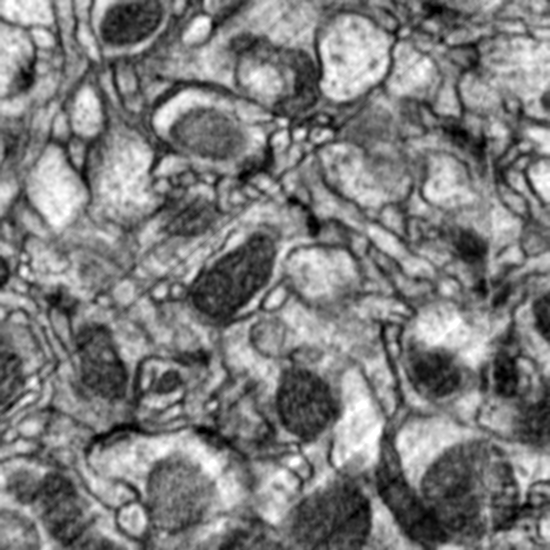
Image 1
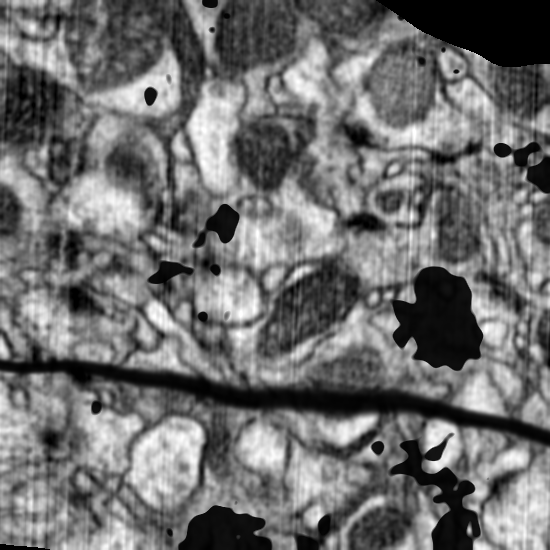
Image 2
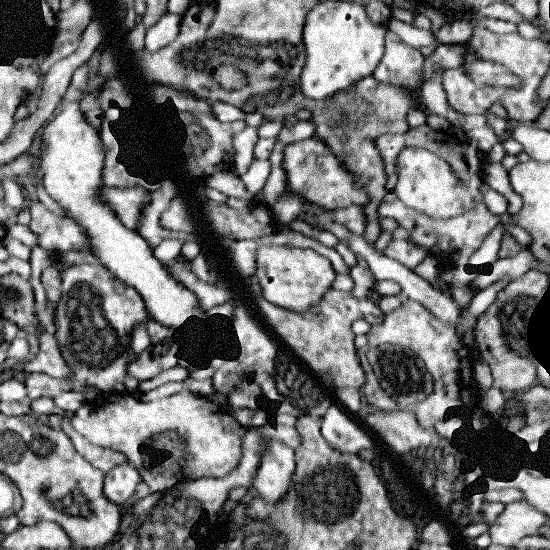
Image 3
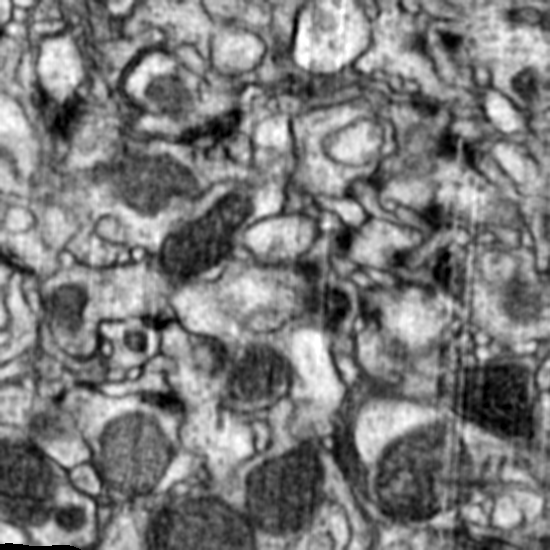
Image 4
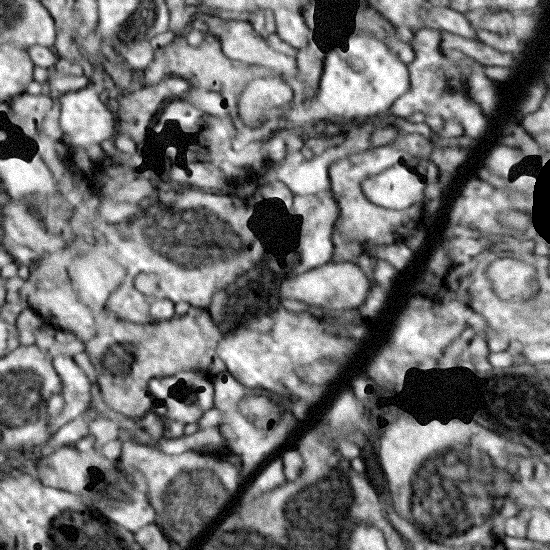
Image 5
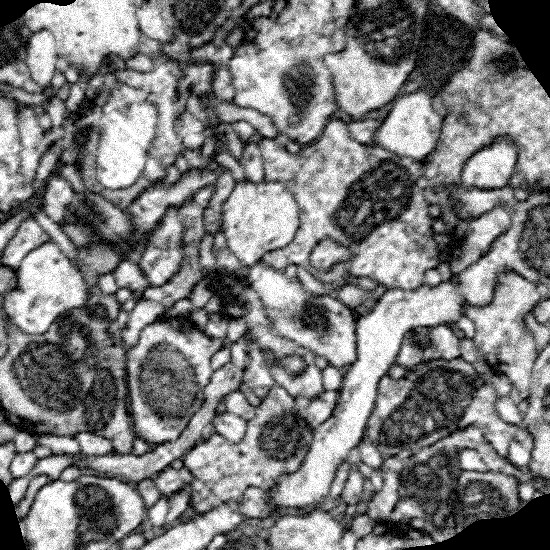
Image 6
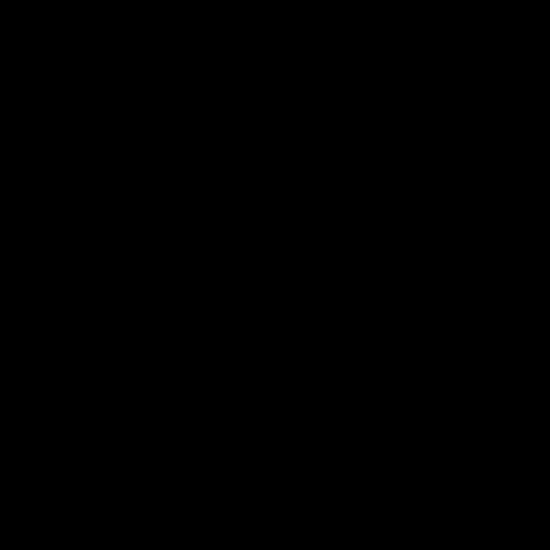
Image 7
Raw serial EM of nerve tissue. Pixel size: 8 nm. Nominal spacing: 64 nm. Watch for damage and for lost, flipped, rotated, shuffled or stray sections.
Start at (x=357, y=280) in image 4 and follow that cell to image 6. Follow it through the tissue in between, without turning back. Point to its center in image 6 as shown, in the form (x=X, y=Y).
(x=337, y=183)

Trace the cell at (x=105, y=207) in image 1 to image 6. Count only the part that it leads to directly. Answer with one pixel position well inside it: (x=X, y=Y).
(x=274, y=444)

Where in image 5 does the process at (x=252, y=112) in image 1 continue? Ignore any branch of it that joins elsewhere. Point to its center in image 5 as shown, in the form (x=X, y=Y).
(x=212, y=103)

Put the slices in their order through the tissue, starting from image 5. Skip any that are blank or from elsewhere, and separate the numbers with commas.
5, 4, 2, 1, 3, 6

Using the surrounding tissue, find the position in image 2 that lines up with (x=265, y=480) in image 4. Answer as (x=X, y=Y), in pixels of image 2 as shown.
(x=274, y=43)

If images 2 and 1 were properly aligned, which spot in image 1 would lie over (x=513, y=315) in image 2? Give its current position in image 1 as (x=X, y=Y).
(x=34, y=280)

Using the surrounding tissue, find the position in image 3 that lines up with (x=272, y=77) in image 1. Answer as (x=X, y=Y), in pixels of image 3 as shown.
(x=245, y=74)

